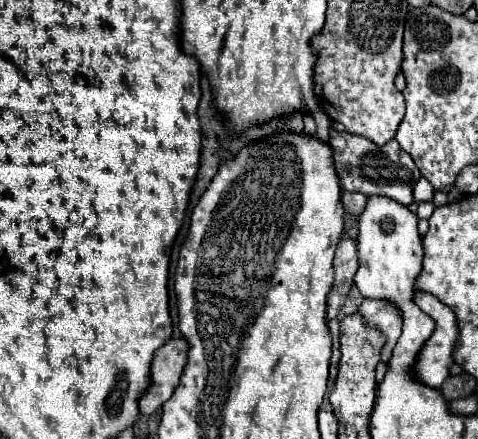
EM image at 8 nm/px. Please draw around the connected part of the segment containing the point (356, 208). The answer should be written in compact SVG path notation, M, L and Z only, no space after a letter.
M343 191L343 205L345 205L345 211L347 213L359 215L359 211L365 209L367 199L369 197L365 197L363 193L347 193L347 191Z

